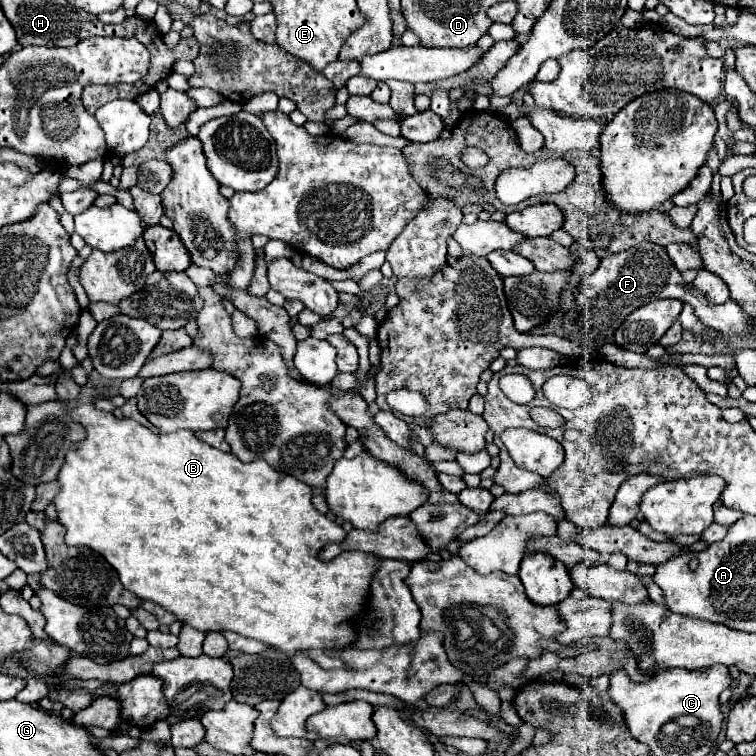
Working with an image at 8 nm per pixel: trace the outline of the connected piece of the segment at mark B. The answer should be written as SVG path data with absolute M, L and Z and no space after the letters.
M77 404L71 410L71 418L77 418L87 430L85 442L77 446L77 450L71 450L67 454L65 464L59 472L59 482L61 482L61 492L55 498L55 506L59 512L59 522L67 528L65 542L69 546L91 546L91 550L103 554L107 562L117 570L119 580L127 590L133 594L139 594L139 598L153 600L165 610L171 610L183 624L187 622L221 622L215 626L205 626L205 624L191 624L193 628L201 632L221 632L221 630L231 630L247 638L255 638L259 642L269 644L271 648L277 648L285 654L307 654L313 658L321 668L333 670L333 668L343 668L345 662L341 658L331 658L327 652L337 650L343 652L351 648L351 644L357 640L357 634L353 630L353 620L365 610L365 602L369 598L369 586L371 580L377 572L377 560L379 556L367 554L367 552L343 552L339 558L333 558L331 562L321 562L317 558L319 550L331 542L343 542L343 528L329 520L325 514L317 512L315 506L311 504L313 490L311 486L299 482L297 478L291 478L287 474L279 474L277 470L271 470L267 462L255 460L249 464L239 462L233 454L225 454L217 448L207 446L205 442L199 442L189 430L179 430L173 434L153 434L145 426L141 426L135 420L119 420L111 412L101 412L93 404Z

